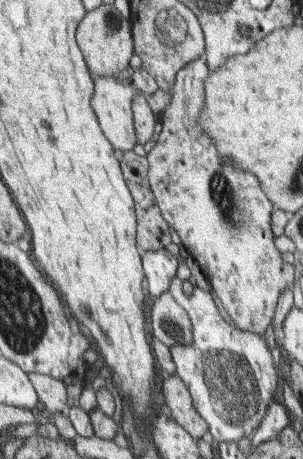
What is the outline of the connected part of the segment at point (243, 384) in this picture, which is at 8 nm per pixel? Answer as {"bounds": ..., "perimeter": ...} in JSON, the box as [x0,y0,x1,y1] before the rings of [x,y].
{"bounds":[168,276,281,443],"perimeter":[[[177,276],[171,280],[168,291],[185,308],[192,325],[192,342],[185,346],[171,346],[170,354],[176,365],[176,374],[190,391],[194,408],[207,422],[213,441],[237,443],[243,437],[249,438],[263,421],[269,406],[274,402],[273,399],[277,397],[277,386],[281,382],[281,374],[277,372],[279,367],[275,366],[272,349],[269,348],[264,333],[254,334],[230,325],[219,313],[210,292],[194,285],[191,295],[186,295],[183,291],[183,280]]]}

